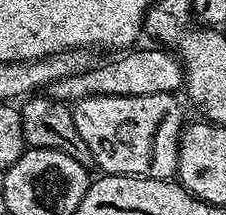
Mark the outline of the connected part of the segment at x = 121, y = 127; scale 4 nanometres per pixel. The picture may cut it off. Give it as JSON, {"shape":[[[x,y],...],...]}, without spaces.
{"shape":[[[173,94],[148,97],[89,95],[73,104],[80,138],[94,158],[93,166],[107,175],[143,175],[146,179],[173,180],[178,173],[178,142],[184,118]]]}

